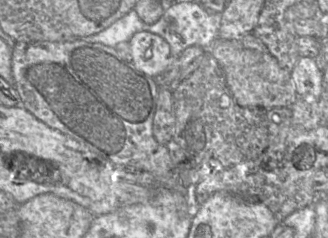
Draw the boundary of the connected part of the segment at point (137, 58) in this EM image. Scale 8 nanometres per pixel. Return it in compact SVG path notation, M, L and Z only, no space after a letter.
M137 32L128 44L131 62L148 76L155 77L169 64L170 46L161 36Z

